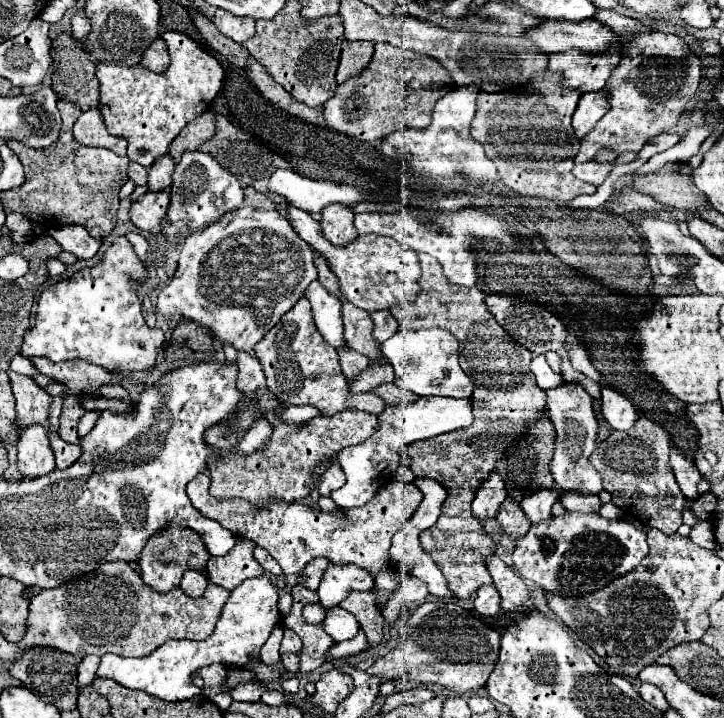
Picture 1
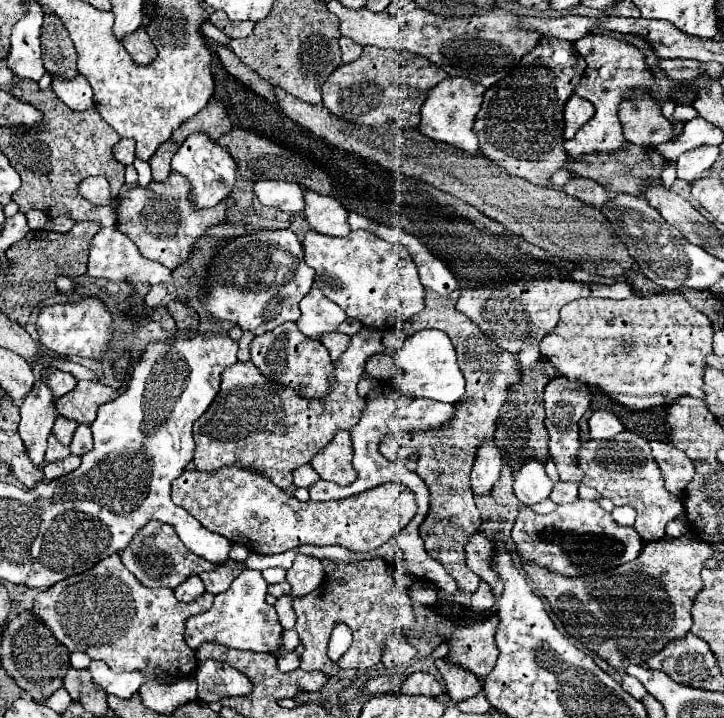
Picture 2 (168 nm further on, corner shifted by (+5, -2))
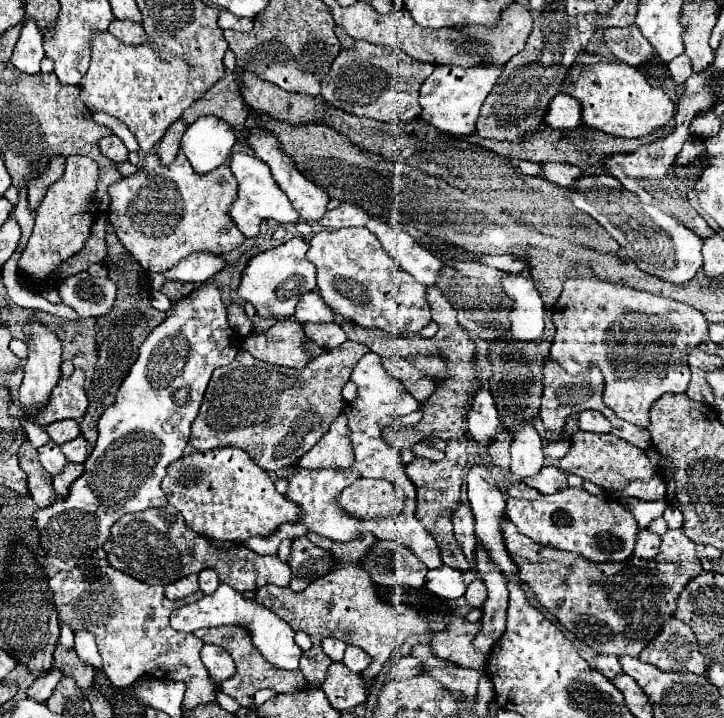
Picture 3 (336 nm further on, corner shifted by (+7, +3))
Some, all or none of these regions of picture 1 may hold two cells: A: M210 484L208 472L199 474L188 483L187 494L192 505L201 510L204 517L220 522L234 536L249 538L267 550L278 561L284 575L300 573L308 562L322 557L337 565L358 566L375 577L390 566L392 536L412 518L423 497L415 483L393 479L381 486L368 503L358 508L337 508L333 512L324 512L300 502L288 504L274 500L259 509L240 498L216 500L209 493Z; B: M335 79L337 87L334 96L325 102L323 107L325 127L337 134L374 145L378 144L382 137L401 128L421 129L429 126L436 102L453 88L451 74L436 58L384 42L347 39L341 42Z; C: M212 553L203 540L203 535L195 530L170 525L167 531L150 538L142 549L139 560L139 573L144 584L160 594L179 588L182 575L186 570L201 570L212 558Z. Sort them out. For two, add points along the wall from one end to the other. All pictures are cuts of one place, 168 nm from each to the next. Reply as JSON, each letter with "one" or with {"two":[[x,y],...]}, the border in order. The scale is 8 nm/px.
{"A":"one","B":{"two":[[375,43],[371,60],[362,71],[337,85]]},"C":"one"}

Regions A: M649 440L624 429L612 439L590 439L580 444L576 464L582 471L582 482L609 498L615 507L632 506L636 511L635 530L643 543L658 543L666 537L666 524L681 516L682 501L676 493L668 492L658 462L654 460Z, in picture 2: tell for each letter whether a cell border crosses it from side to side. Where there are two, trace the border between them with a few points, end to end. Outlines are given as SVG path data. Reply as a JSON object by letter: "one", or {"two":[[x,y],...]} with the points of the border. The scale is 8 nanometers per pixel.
{"A":"one"}

